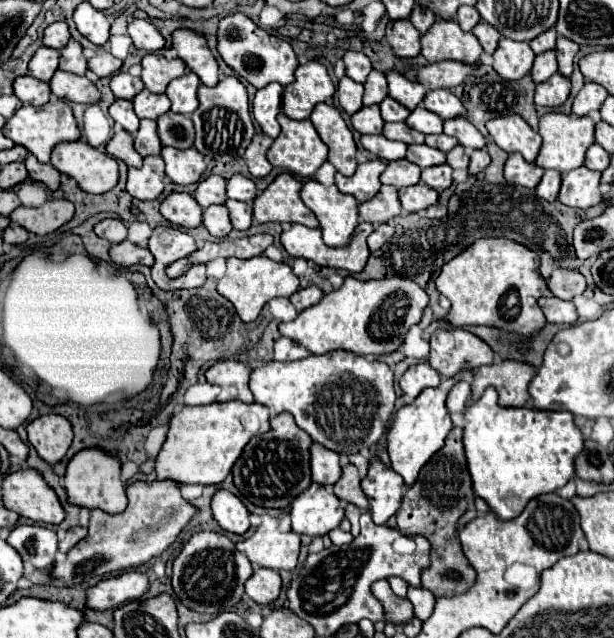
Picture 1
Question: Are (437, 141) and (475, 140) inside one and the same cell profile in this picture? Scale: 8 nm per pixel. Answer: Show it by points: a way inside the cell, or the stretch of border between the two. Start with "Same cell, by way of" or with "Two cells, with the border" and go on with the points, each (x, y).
Two cells, with the border (443, 132), (446, 135), (455, 137), (458, 140), (459, 144)

